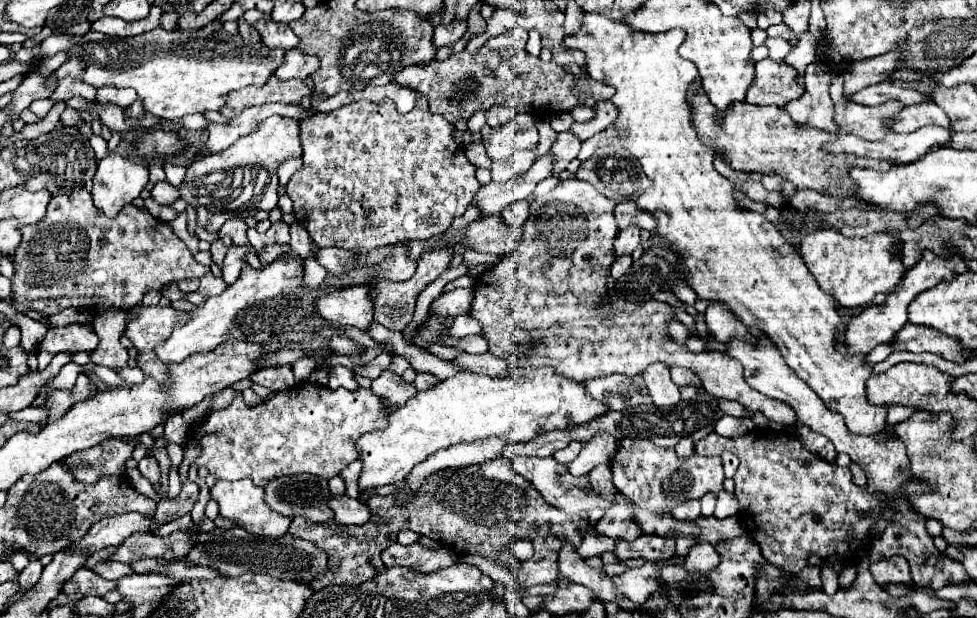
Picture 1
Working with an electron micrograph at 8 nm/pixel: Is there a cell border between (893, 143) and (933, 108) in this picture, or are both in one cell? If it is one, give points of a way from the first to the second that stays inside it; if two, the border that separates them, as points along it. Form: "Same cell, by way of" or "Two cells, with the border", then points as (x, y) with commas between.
Two cells, with the border (889, 131), (891, 133), (909, 134), (918, 131), (921, 127), (929, 125), (936, 125), (942, 128), (950, 128)

